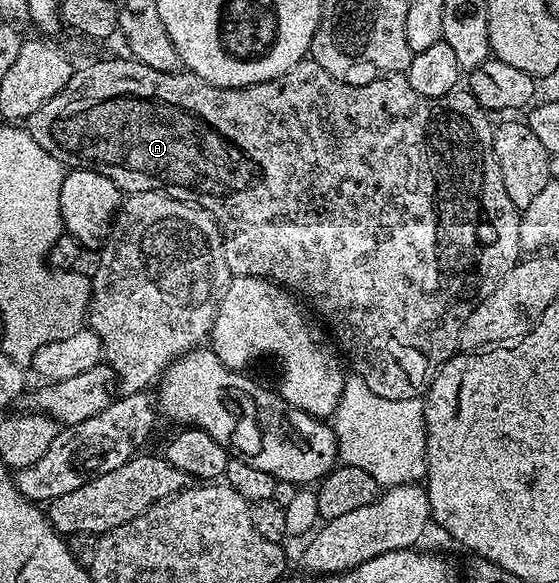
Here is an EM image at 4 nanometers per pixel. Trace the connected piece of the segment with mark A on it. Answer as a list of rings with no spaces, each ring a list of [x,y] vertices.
[[[132,56],[124,57],[105,58],[102,62],[93,62],[90,66],[83,67],[82,70],[81,67],[74,69],[71,80],[67,80],[63,92],[51,96],[51,100],[47,100],[47,104],[43,104],[43,108],[39,108],[39,112],[31,112],[31,116],[27,120],[27,129],[39,144],[39,148],[43,148],[48,154],[55,156],[55,160],[59,160],[62,167],[94,170],[107,176],[126,195],[163,190],[203,207],[217,222],[217,226],[225,238],[225,255],[230,275],[238,278],[267,278],[270,282],[276,282],[278,286],[284,286],[294,295],[306,294],[310,302],[308,305],[310,307],[313,305],[325,317],[326,324],[333,329],[333,334],[337,337],[338,342],[336,345],[338,347],[341,345],[349,353],[349,362],[353,365],[352,373],[356,377],[362,378],[367,384],[367,388],[371,388],[371,392],[375,392],[375,396],[383,396],[383,400],[411,400],[424,396],[433,382],[434,371],[440,367],[441,363],[448,362],[454,354],[458,353],[459,332],[463,332],[463,324],[467,324],[467,316],[471,316],[471,312],[475,312],[475,308],[480,302],[487,300],[487,296],[491,296],[491,292],[495,292],[495,288],[499,288],[499,280],[503,280],[503,276],[507,276],[507,272],[511,272],[511,268],[515,268],[515,264],[520,262],[523,257],[523,251],[519,244],[521,211],[515,204],[511,204],[511,196],[507,196],[507,188],[503,188],[503,172],[499,172],[499,160],[495,160],[495,152],[493,151],[495,126],[494,123],[489,123],[490,115],[475,100],[475,96],[470,94],[468,89],[458,88],[442,98],[424,98],[419,96],[419,92],[415,92],[415,88],[411,88],[411,84],[405,79],[404,74],[387,74],[383,78],[371,80],[371,84],[359,84],[358,86],[347,84],[343,80],[335,80],[335,76],[331,76],[331,72],[319,68],[319,64],[309,56],[302,58],[291,68],[287,68],[287,72],[283,72],[271,80],[263,80],[259,84],[251,84],[250,86],[213,86],[210,82],[204,82],[196,74],[156,71],[155,68],[138,62]]]

